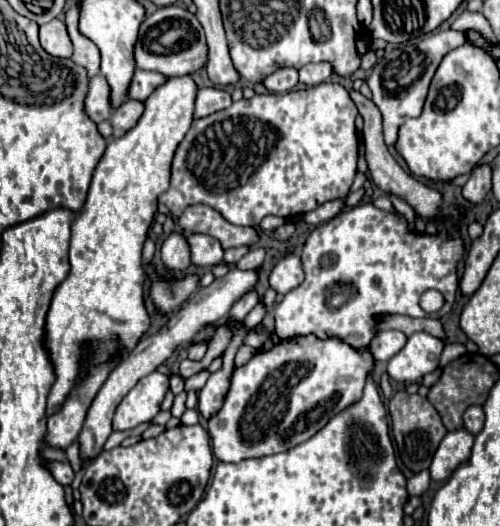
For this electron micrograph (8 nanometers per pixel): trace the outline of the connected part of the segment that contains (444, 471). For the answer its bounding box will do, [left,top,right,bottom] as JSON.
[430,428,474,482]

